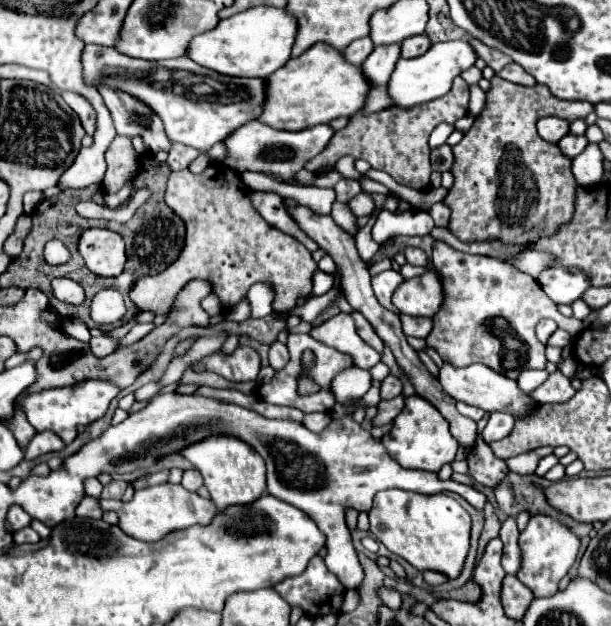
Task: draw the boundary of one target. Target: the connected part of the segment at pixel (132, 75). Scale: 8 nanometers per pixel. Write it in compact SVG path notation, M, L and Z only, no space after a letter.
M86 44L82 52L82 66L84 82L88 86L108 86L130 94L160 116L172 142L188 144L202 152L224 140L224 136L240 128L240 124L258 118L262 112L264 80L222 76L208 68L200 68L186 56L150 62L124 56L116 52L116 48Z

